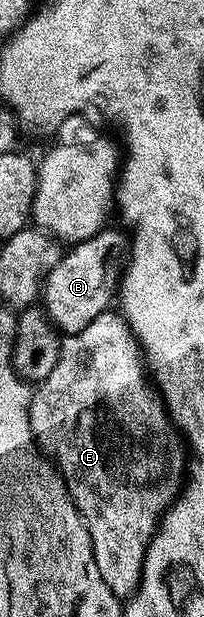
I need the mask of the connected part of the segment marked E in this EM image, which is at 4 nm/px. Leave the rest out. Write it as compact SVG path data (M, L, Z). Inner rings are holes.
M110 310L99 314L99 318L95 318L95 322L91 322L91 326L79 330L79 334L65 336L62 339L55 367L51 369L51 374L47 374L47 378L43 378L41 383L36 385L31 406L27 409L27 419L28 430L38 449L52 461L61 477L65 479L69 497L73 499L73 505L76 506L77 513L81 515L84 531L86 533L89 531L87 544L91 549L91 558L96 562L103 582L119 598L132 596L137 591L137 585L141 582L141 563L145 561L145 552L149 548L149 541L152 540L153 533L157 531L157 526L166 509L177 499L183 487L183 477L187 472L187 448L176 424L169 417L165 400L147 375L147 365L143 359L143 353L133 336L133 331L120 311Z

